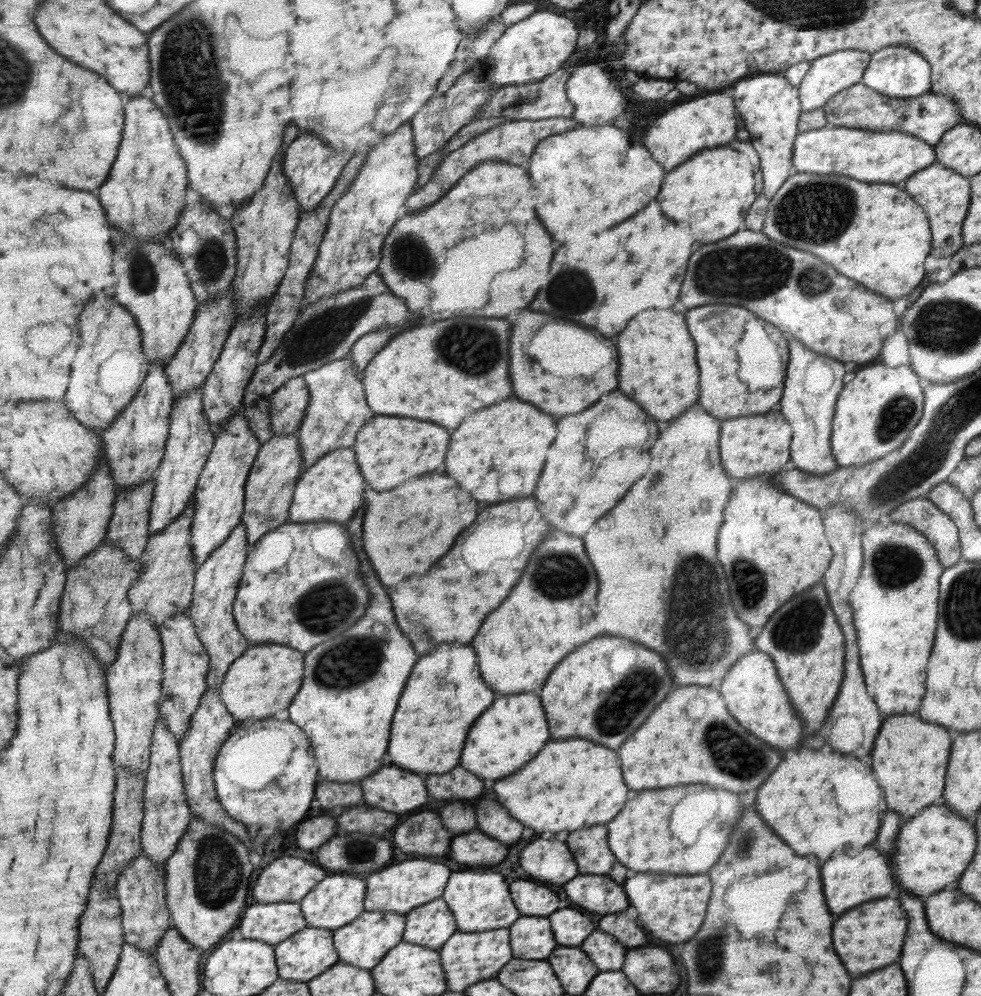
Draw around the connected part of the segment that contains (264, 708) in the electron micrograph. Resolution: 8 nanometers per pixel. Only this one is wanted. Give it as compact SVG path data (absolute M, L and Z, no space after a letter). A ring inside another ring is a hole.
M271 644L249 648L233 668L229 668L229 676L225 676L225 684L221 685L221 698L229 704L229 712L239 720L267 718L283 712L291 706L295 694L303 684L305 672L305 654L295 648Z

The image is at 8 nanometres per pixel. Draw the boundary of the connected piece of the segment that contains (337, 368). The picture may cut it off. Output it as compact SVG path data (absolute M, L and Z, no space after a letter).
M347 356L341 360L335 360L311 372L304 374L308 381L312 399L310 400L308 414L298 431L303 447L303 472L311 468L320 458L328 452L339 448L351 448L357 442L357 436L361 428L375 418L375 412L367 404L364 381L362 374L357 371L355 361Z

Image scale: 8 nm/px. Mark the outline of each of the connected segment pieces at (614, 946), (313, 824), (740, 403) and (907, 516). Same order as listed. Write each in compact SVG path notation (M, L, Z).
M597 928L579 946L601 971L621 971L625 966L628 948L616 936Z
M329 816L321 818L311 818L299 824L297 828L297 842L303 850L323 847L325 842L329 842L337 834L337 820Z
M704 304L703 306L689 310L689 330L693 332L693 338L697 340L697 364L701 364L701 400L699 406L705 408L711 416L717 418L735 418L747 415L760 415L771 410L773 404L781 398L783 386L775 386L765 392L753 392L737 380L733 364L735 364L735 344L743 336L745 322L755 318L749 309L744 306L718 304Z
M924 497L907 500L893 508L885 519L921 532L943 570L961 560L957 527L933 501Z

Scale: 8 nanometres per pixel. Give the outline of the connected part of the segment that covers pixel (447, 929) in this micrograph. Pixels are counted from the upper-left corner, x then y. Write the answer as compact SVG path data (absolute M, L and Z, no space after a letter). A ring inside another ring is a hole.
M443 897L414 908L407 914L404 940L441 950L458 931L456 916Z

